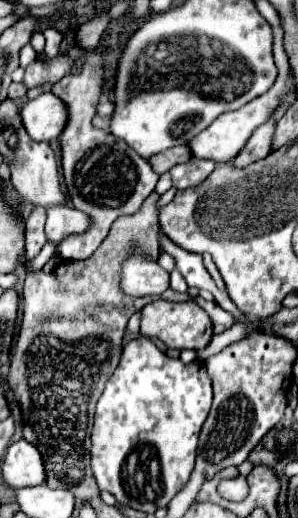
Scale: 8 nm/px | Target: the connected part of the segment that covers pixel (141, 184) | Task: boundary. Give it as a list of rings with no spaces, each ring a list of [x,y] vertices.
[[[86,50],[80,56],[82,66],[62,78],[52,86],[52,92],[66,104],[68,122],[60,134],[60,150],[62,150],[62,170],[66,178],[66,188],[72,198],[72,204],[86,214],[96,218],[96,226],[88,230],[88,234],[76,234],[76,238],[68,238],[60,242],[58,252],[62,260],[86,260],[94,254],[94,250],[108,236],[112,222],[120,214],[134,214],[140,204],[146,200],[158,182],[158,174],[154,174],[148,166],[148,160],[140,158],[124,140],[110,136],[104,130],[96,130],[92,126],[92,116],[96,114],[96,102],[102,92],[102,56],[104,50]]]

